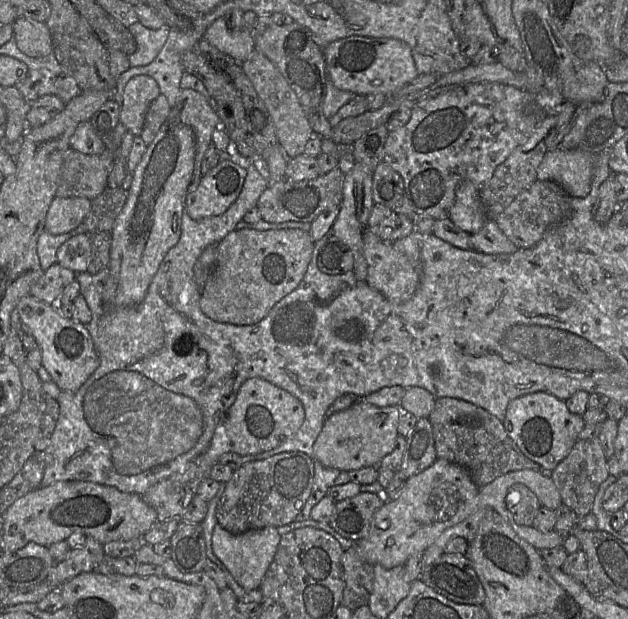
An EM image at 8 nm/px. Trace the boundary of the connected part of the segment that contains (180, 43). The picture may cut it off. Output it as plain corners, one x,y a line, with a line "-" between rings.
197,16
192,21
191,28
187,31
170,29
168,38
163,48
150,64
141,67
129,68
116,79
116,84
112,90
112,99
121,106
123,103
123,92
125,85
131,78
143,75
149,76
157,82
160,94
164,95
167,98
168,103
172,108
176,104
178,97
182,91
182,89
180,88
180,81
185,71
181,63
181,57
185,52
197,49
198,43
205,33
205,31
202,31
203,24
204,22
199,21
199,16

